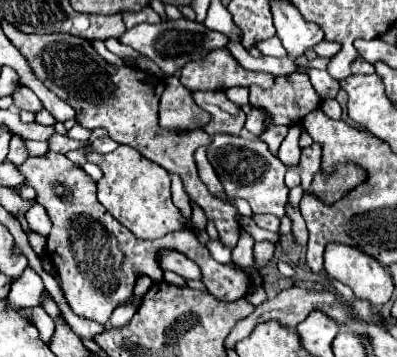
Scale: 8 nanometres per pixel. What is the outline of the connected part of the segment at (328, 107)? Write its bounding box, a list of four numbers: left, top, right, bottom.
[321,99,342,120]

